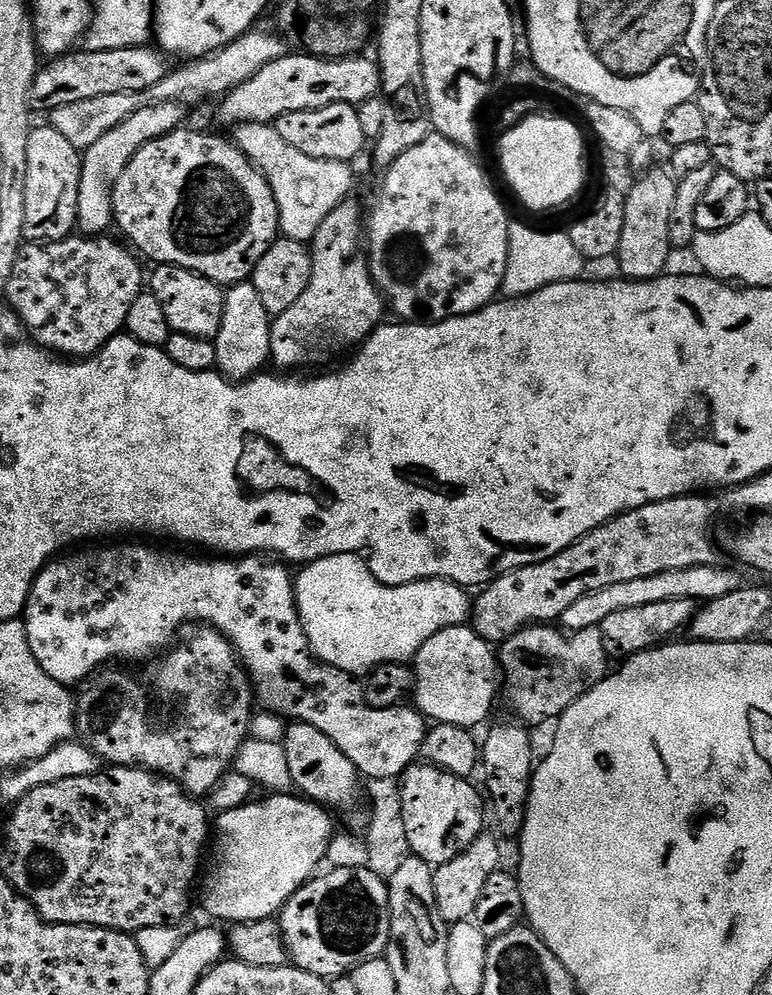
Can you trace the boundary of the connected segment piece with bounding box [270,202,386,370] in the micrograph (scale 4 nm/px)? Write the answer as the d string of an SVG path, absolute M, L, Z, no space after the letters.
M345 202L336 207L334 211L318 226L314 238L310 241L312 250L312 273L310 286L306 286L302 298L286 310L286 314L275 317L272 321L270 334L271 363L277 364L280 370L304 370L311 364L328 364L335 356L343 352L351 353L360 347L369 334L380 327L385 319L386 301L372 278L371 267L362 255L362 235L366 228L366 220L360 216L360 208L353 202Z

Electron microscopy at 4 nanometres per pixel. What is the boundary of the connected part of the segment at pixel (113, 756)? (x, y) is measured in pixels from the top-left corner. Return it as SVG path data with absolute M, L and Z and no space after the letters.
M203 622L185 624L178 640L179 643L159 661L161 664L152 676L153 690L162 699L176 704L169 724L163 724L156 717L156 712L152 709L152 696L142 681L135 680L128 672L119 672L116 669L119 667L105 666L92 673L79 689L81 692L80 696L78 692L76 700L76 726L79 739L105 765L146 768L150 772L177 780L189 796L204 798L214 791L222 777L233 767L241 746L250 736L248 727L252 724L254 685L233 650L232 643L218 629L210 628Z

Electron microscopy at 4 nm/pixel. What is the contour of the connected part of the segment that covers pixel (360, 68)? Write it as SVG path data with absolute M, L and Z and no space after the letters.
M286 54L274 62L266 62L254 78L242 82L219 101L216 116L224 124L275 125L282 114L294 114L294 110L318 110L331 104L359 105L370 98L380 96L382 81L380 65L375 59L367 60L364 54L343 56L341 60L325 60L322 56Z

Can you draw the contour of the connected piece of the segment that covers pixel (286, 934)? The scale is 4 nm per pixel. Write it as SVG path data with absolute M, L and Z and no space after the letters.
M368 867L332 868L327 871L321 871L307 884L303 884L280 909L278 919L289 961L295 967L315 976L335 978L347 976L362 962L387 953L390 938L390 898L386 880L372 873Z

